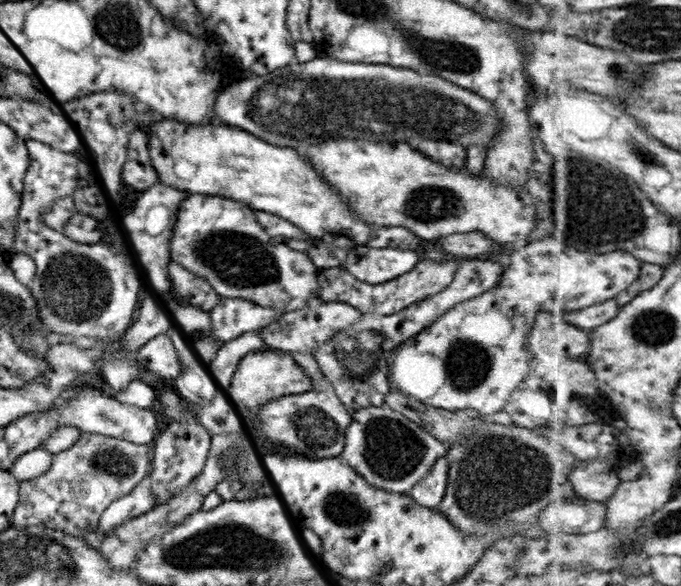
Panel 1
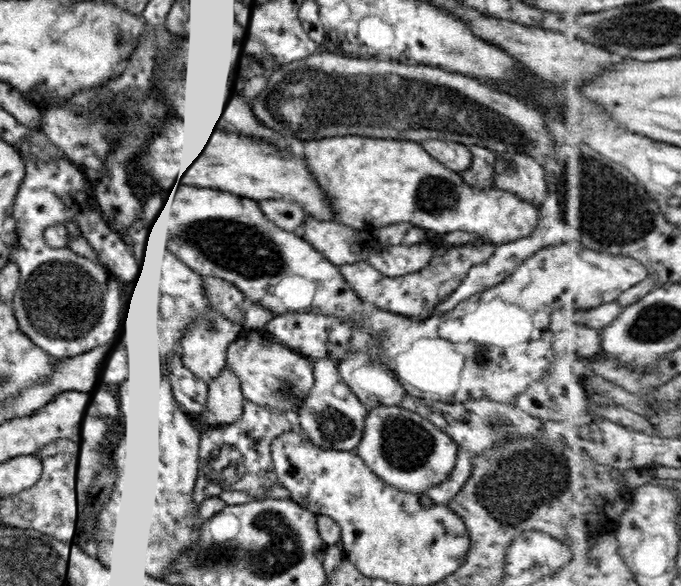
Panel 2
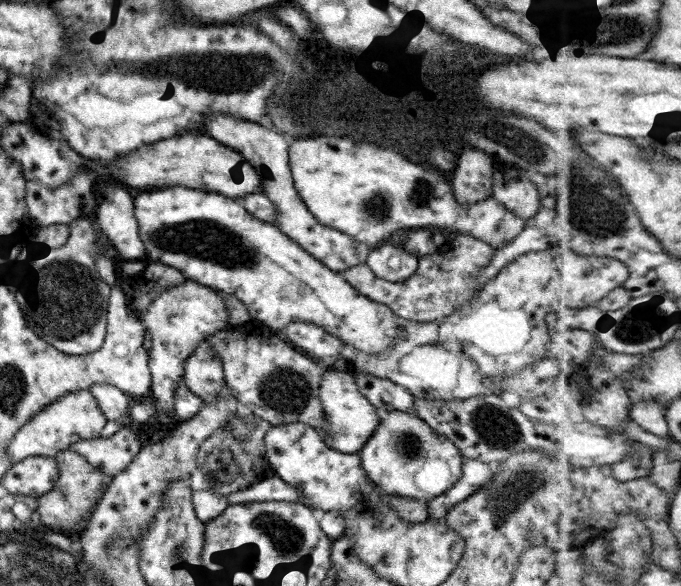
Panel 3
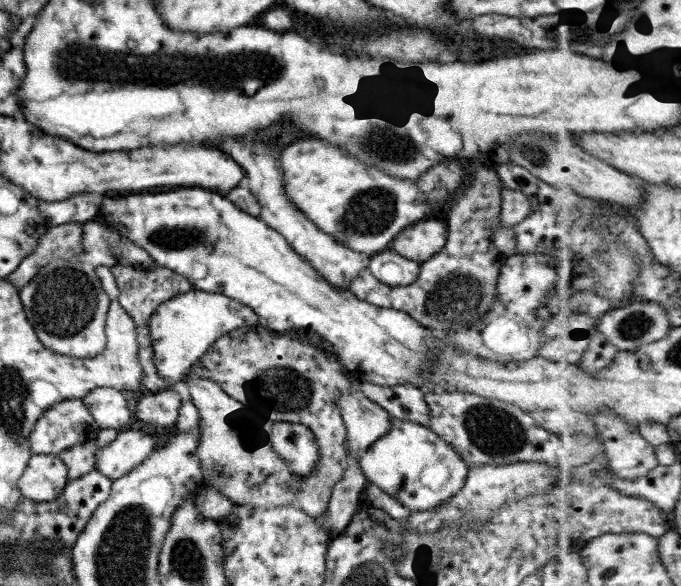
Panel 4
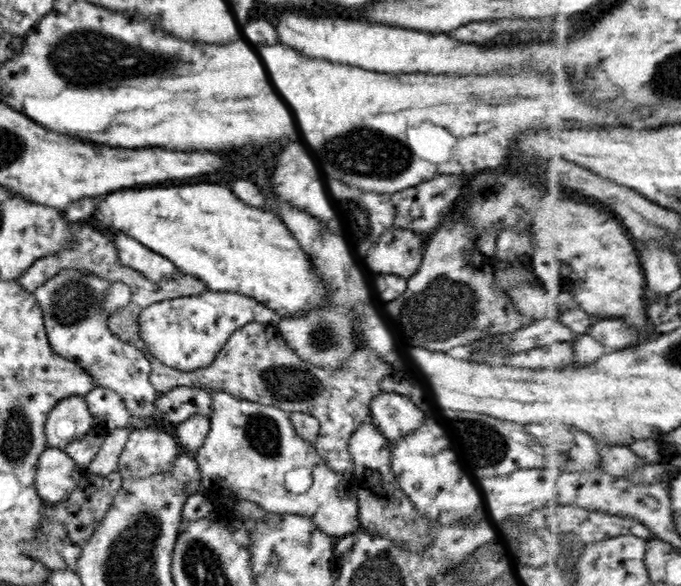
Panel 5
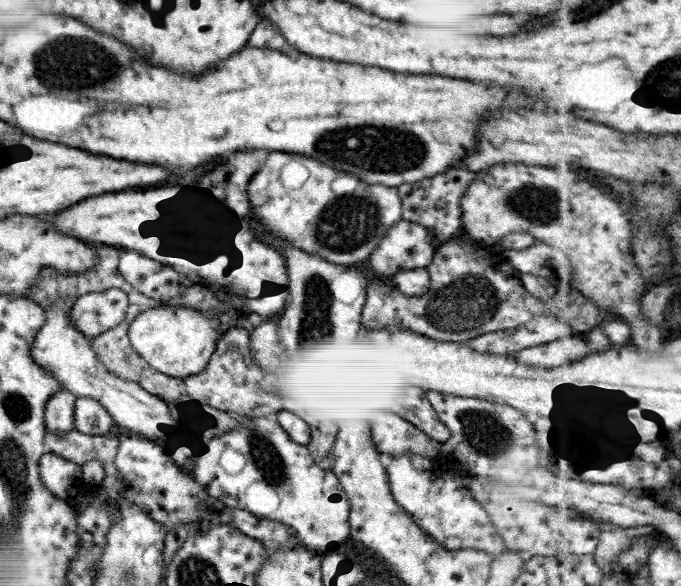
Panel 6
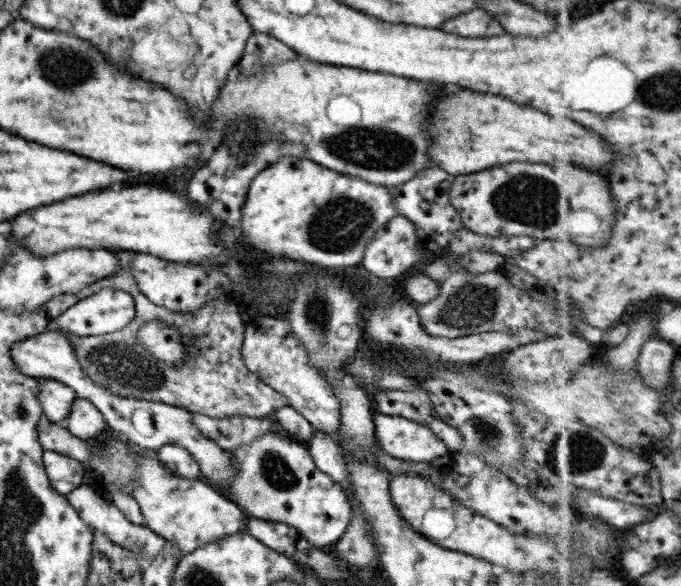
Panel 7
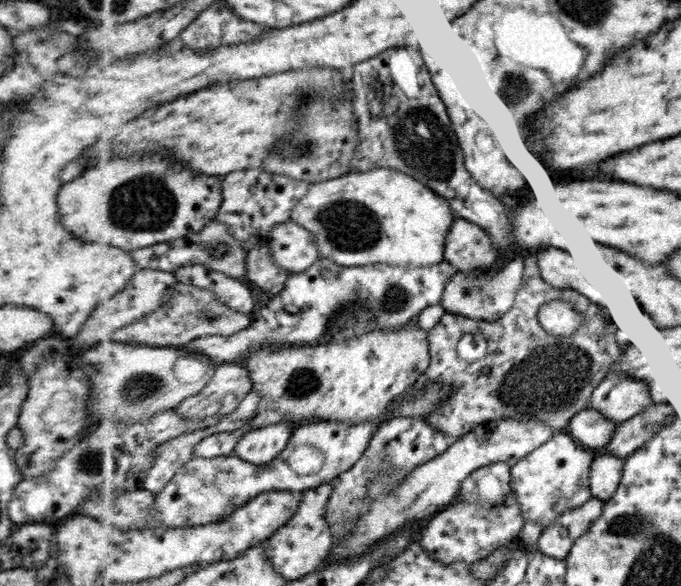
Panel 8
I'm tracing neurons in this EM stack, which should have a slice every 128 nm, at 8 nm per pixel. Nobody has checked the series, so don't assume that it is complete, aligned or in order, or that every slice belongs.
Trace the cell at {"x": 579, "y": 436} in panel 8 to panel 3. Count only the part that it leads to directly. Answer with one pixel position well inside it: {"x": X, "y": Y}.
{"x": 112, "y": 403}

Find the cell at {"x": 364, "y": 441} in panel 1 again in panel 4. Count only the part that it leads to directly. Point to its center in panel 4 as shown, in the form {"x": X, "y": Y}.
{"x": 411, "y": 464}

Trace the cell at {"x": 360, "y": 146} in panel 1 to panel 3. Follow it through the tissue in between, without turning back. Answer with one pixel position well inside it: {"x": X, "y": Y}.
{"x": 368, "y": 193}

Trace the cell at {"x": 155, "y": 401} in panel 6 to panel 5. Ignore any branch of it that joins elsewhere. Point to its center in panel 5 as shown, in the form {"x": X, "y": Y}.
{"x": 71, "y": 302}

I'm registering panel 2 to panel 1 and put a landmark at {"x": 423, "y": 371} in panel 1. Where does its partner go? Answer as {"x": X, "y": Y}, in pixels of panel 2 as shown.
{"x": 432, "y": 366}

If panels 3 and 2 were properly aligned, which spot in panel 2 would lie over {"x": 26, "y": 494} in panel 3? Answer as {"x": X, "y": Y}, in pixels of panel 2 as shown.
{"x": 14, "y": 494}

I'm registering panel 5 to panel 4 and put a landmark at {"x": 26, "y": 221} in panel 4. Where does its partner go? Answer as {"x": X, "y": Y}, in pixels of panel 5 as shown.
{"x": 33, "y": 217}

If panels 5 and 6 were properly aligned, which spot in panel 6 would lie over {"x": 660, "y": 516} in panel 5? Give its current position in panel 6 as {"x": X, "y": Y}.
{"x": 669, "y": 511}

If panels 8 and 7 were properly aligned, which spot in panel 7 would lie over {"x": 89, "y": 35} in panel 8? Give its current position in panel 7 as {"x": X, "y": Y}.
{"x": 579, "y": 28}

